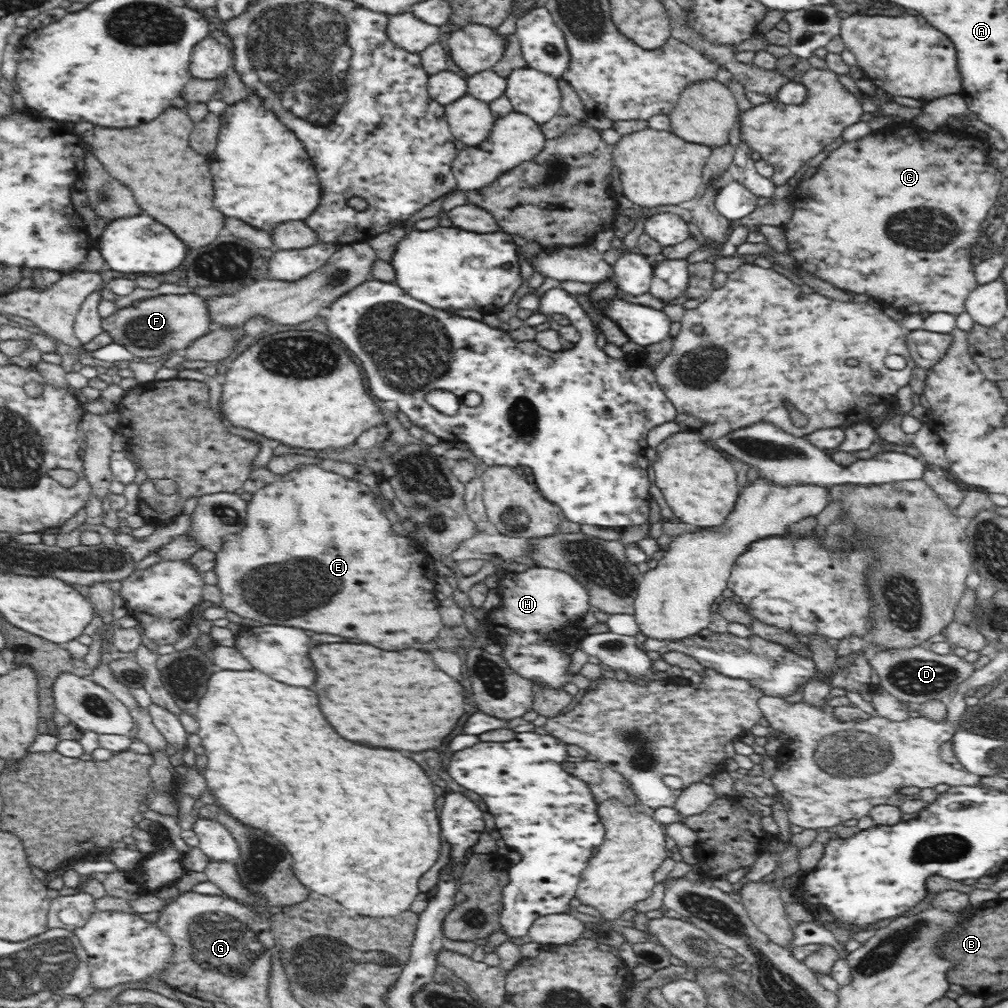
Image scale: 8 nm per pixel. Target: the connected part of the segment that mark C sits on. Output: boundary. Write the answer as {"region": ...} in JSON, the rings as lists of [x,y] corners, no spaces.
{"region":[[[908,122],[907,124],[896,124],[890,125],[887,129],[879,132],[872,132],[869,135],[858,139],[857,141],[846,141],[843,145],[840,145],[837,149],[829,148],[829,154],[827,159],[824,159],[819,167],[816,169],[816,173],[810,178],[802,178],[802,180],[797,184],[796,188],[793,189],[791,195],[788,196],[788,201],[790,202],[792,209],[792,216],[788,222],[786,222],[786,240],[787,240],[787,251],[788,254],[792,255],[797,261],[797,268],[800,266],[802,270],[806,272],[812,272],[814,276],[830,282],[835,288],[844,288],[844,290],[852,290],[854,294],[866,294],[870,296],[876,296],[878,300],[884,301],[886,304],[890,305],[891,308],[897,310],[898,308],[904,308],[906,312],[910,314],[918,314],[918,312],[946,312],[947,314],[952,314],[958,317],[960,314],[965,312],[965,300],[972,293],[972,290],[978,286],[976,279],[974,278],[974,264],[970,262],[970,248],[976,246],[980,240],[980,228],[982,228],[982,222],[986,220],[988,216],[988,210],[990,210],[994,204],[996,204],[998,199],[998,192],[1000,192],[1000,181],[1002,180],[1002,175],[1000,170],[992,165],[988,161],[989,147],[985,139],[976,135],[962,134],[961,132],[952,131],[940,132],[932,131],[927,128],[922,128],[917,126],[913,122]]]}

